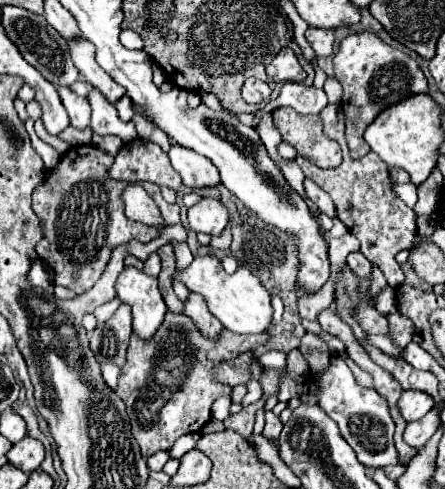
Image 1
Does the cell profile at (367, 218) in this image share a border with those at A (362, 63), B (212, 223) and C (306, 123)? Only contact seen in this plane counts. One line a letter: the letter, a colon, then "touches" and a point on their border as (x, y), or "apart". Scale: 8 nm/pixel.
A: touches (346, 138)
B: apart
C: touches (330, 139)

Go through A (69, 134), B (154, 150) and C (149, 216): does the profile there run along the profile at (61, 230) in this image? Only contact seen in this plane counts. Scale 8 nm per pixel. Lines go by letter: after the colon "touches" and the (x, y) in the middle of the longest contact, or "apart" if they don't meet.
A: touches (82, 144)
B: touches (110, 174)
C: touches (131, 218)

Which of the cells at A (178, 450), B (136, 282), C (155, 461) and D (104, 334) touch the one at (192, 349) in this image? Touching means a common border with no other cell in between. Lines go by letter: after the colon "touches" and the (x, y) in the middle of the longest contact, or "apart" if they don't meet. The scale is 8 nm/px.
A: touches (183, 435)
B: touches (154, 332)
C: touches (157, 451)
D: touches (127, 349)

